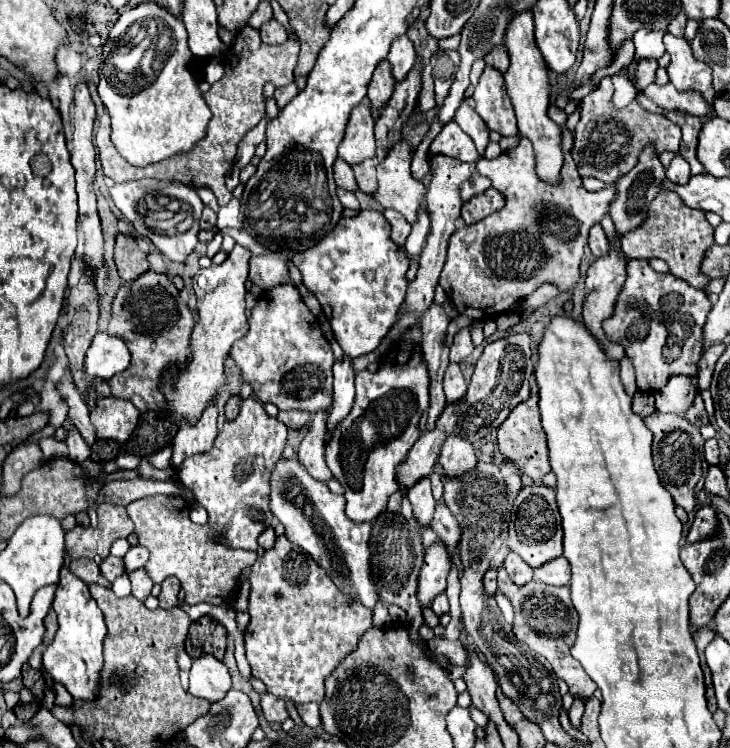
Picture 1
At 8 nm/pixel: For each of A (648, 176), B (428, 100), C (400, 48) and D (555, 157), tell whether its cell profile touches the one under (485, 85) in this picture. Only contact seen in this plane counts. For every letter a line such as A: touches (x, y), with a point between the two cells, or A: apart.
A: apart
B: apart
C: apart
D: touches (511, 102)

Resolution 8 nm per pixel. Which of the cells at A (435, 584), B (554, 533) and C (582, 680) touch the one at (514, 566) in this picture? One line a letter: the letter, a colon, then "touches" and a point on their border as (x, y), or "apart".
A: apart
B: touches (522, 559)
C: touches (513, 581)

